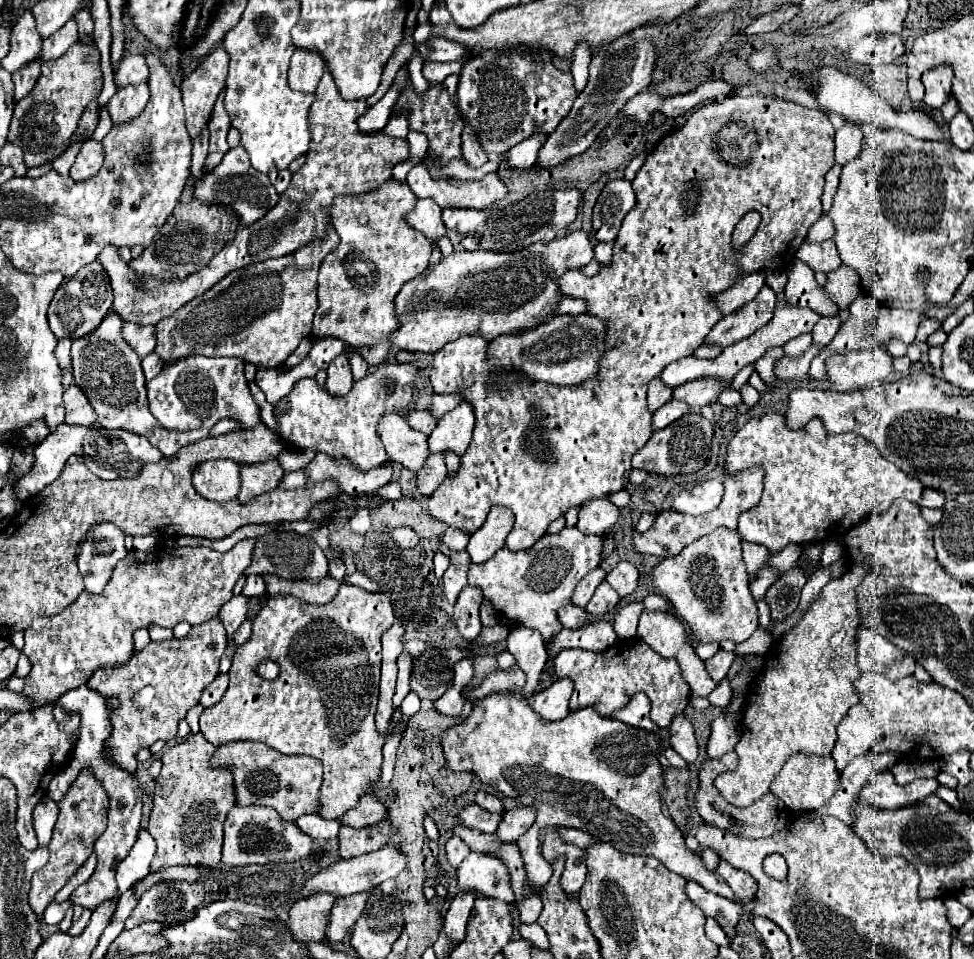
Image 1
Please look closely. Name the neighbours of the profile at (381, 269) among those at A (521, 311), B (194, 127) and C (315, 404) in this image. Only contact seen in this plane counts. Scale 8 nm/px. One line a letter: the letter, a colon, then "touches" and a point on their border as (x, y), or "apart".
A: touches (413, 277)
B: apart
C: touches (379, 363)

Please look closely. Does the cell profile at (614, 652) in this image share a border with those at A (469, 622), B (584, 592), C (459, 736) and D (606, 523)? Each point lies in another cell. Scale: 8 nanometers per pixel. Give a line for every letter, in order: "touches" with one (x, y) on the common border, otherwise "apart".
A: apart
B: apart
C: touches (594, 709)
D: apart

